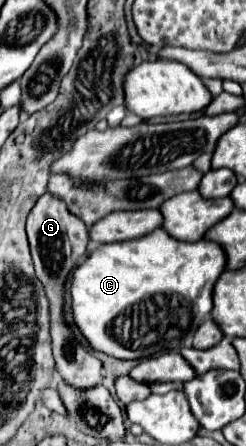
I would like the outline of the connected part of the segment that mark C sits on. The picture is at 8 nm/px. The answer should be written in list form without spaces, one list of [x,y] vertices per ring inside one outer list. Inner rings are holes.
[[[163,228],[153,230],[145,238],[103,244],[73,272],[75,324],[95,350],[115,358],[133,360],[179,350],[187,336],[193,342],[197,326],[213,310],[213,286],[225,264],[225,252],[217,242],[181,242]],[[175,322],[177,326],[165,328]]]

